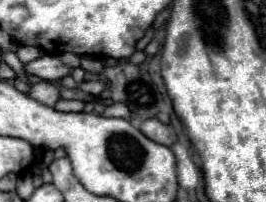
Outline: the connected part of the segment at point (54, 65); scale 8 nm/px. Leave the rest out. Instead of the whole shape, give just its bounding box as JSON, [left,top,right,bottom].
[25,55,73,81]

